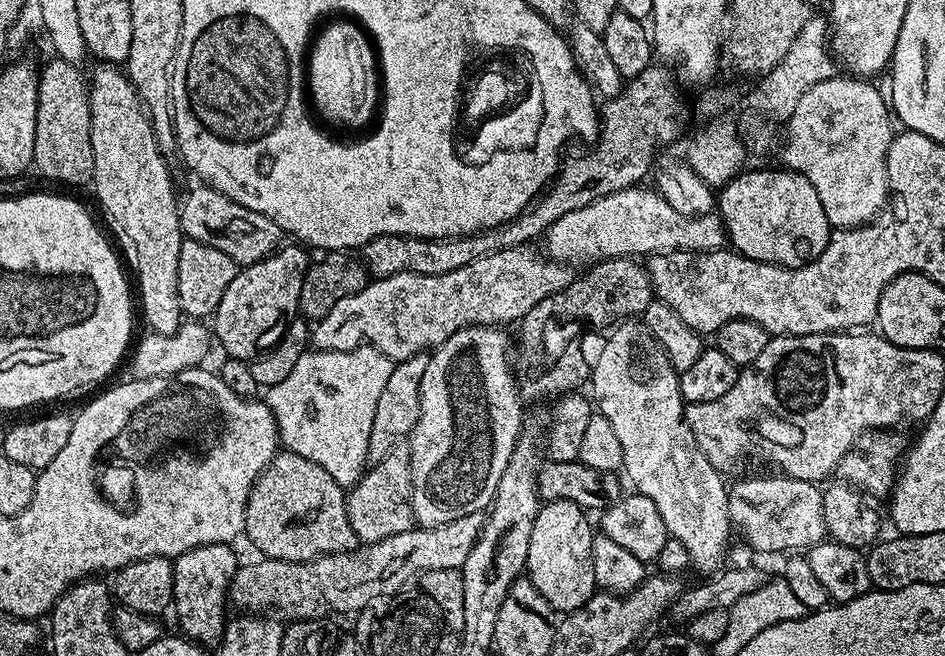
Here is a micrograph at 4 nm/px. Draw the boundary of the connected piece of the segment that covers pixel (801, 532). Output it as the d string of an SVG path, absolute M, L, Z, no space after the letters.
M775 475L733 483L728 494L729 521L741 527L740 532L752 549L764 554L806 550L821 543L827 535L822 518L821 487L811 480Z

